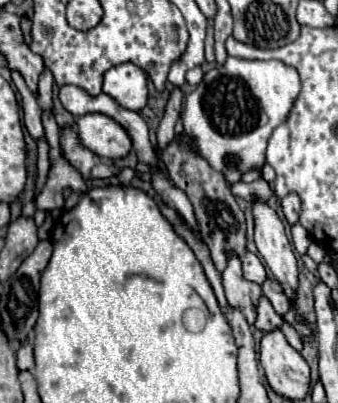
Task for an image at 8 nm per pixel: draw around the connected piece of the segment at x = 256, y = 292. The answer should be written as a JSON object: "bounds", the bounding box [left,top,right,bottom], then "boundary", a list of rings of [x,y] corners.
{"bounds":[222,253,262,325],"boundary":[[[226,253],[226,257],[228,257],[228,265],[222,273],[222,285],[224,285],[226,299],[230,305],[238,307],[248,319],[248,323],[252,325],[256,321],[256,305],[262,295],[262,289],[260,285],[254,285],[242,277],[242,265],[236,253]]]}

